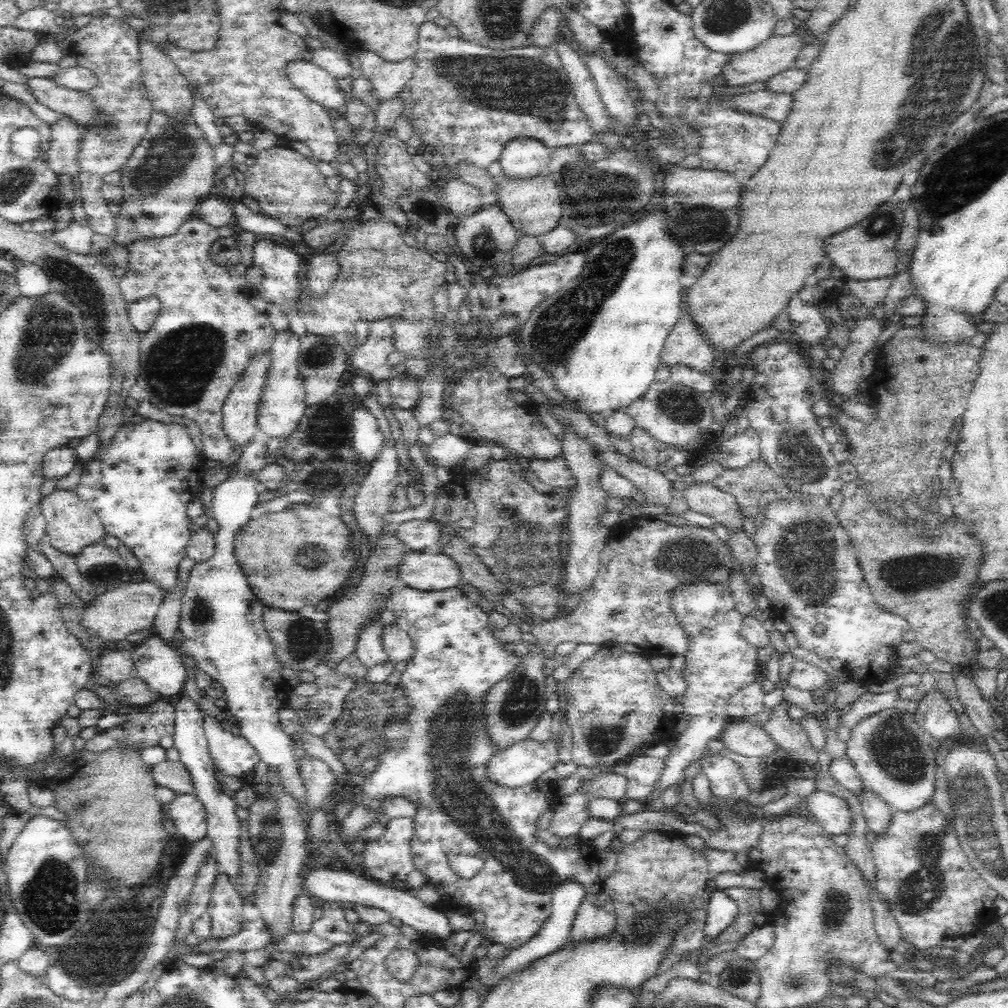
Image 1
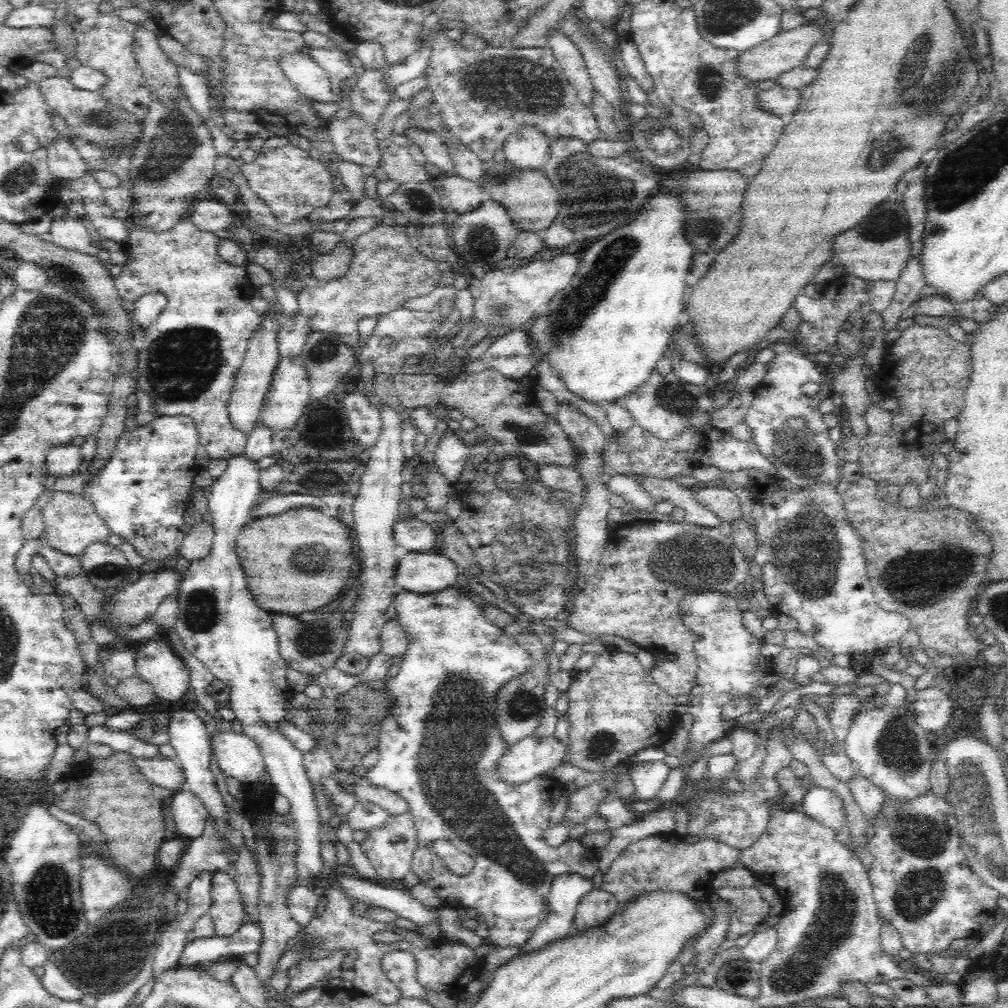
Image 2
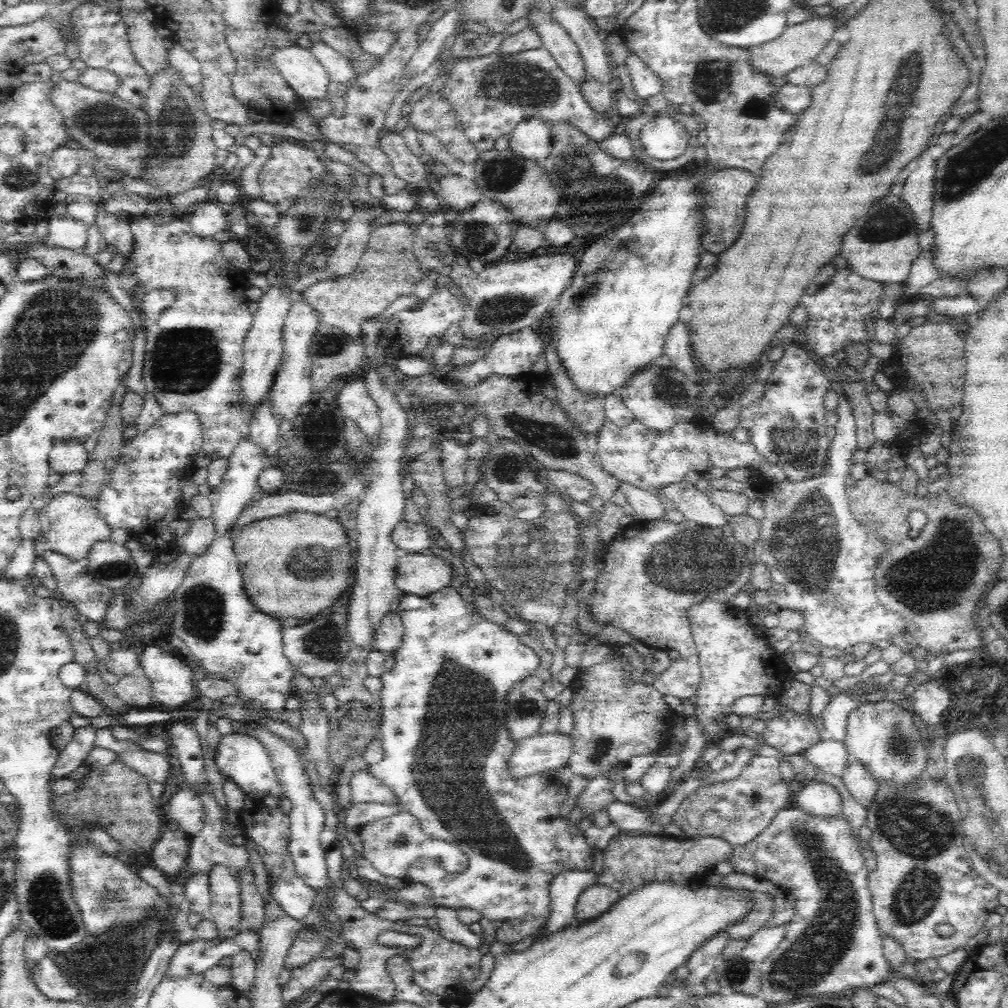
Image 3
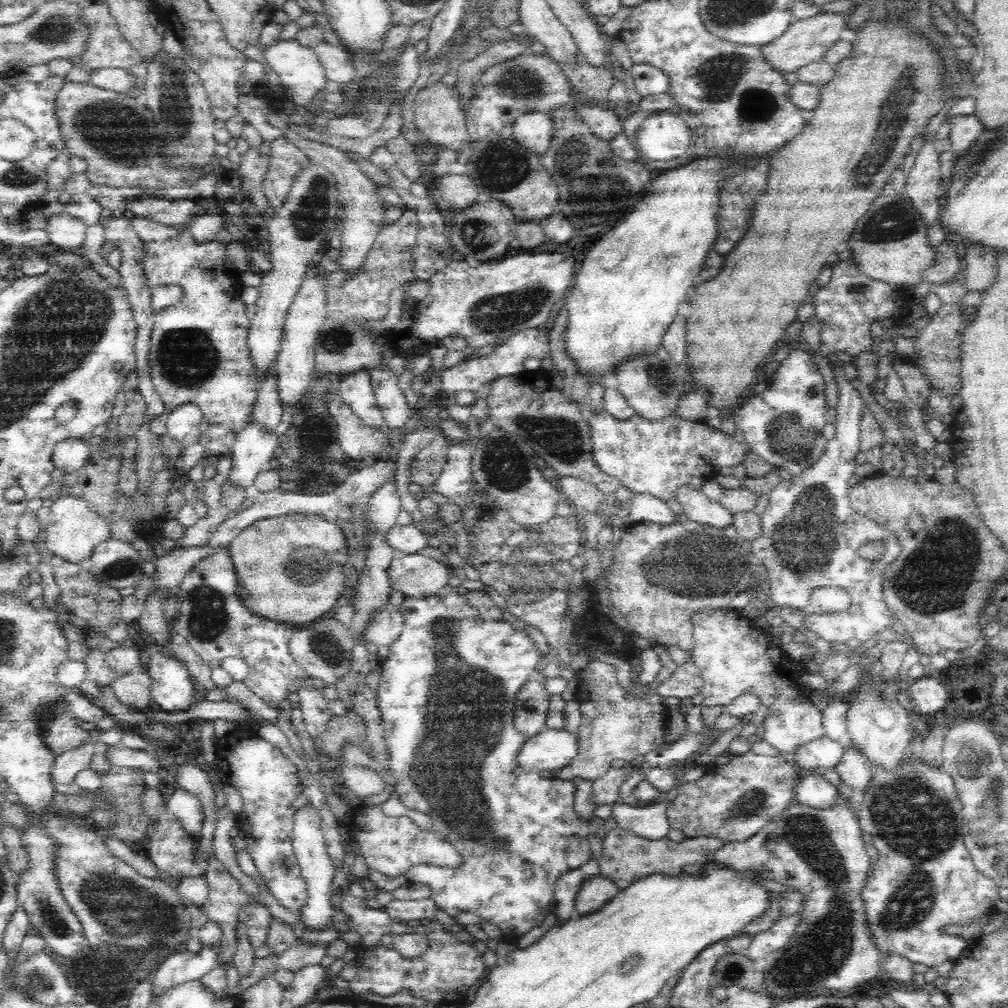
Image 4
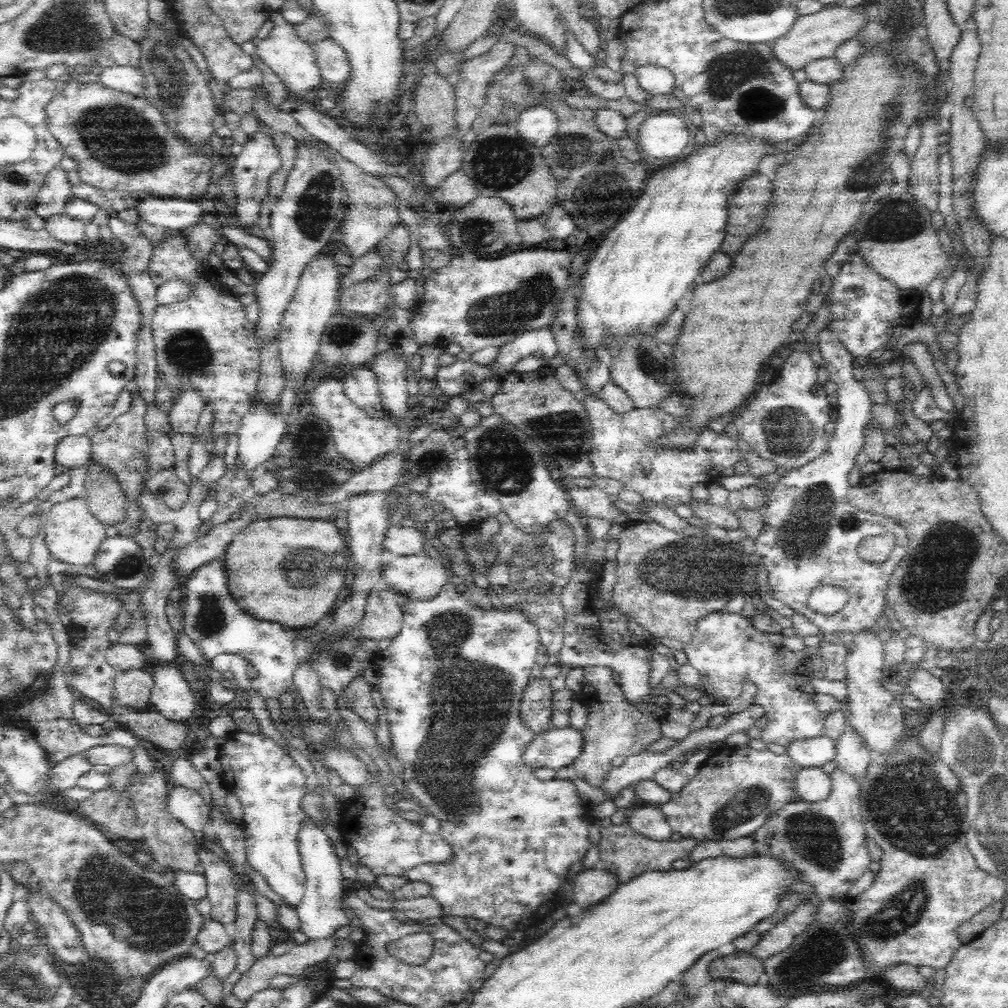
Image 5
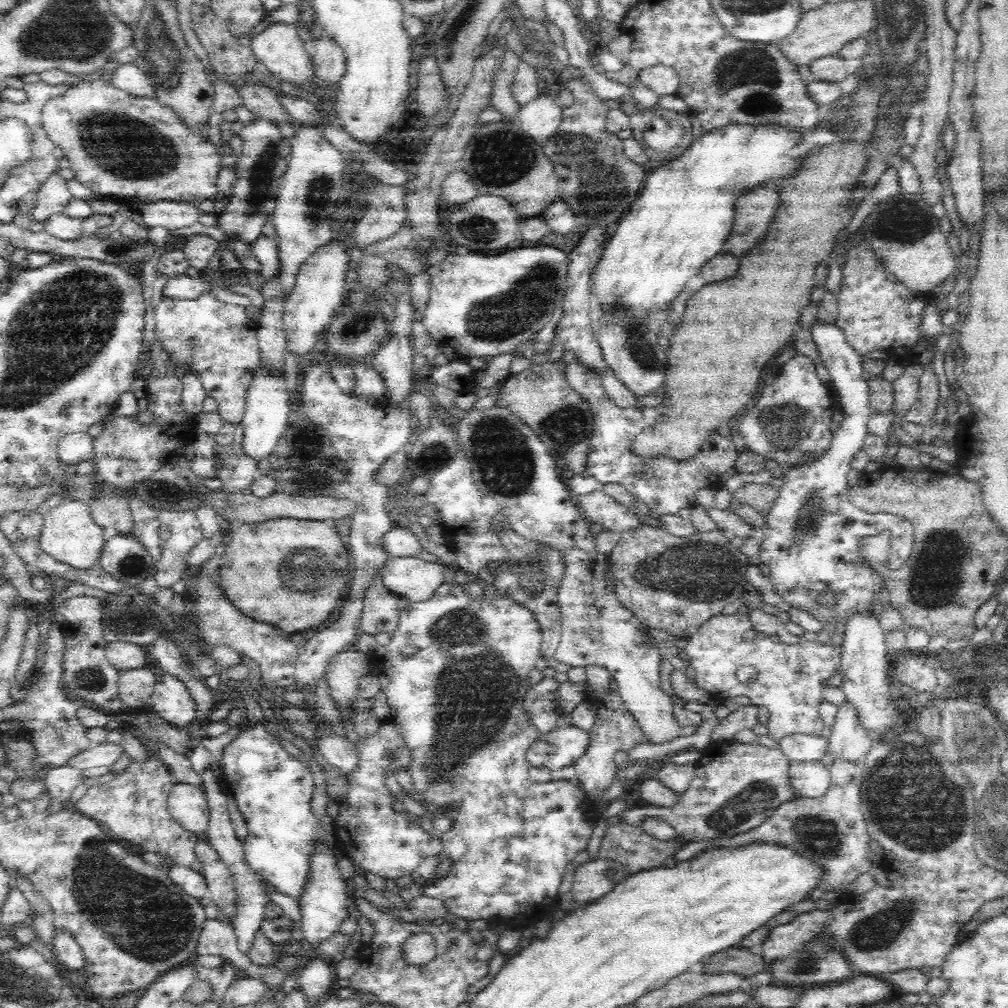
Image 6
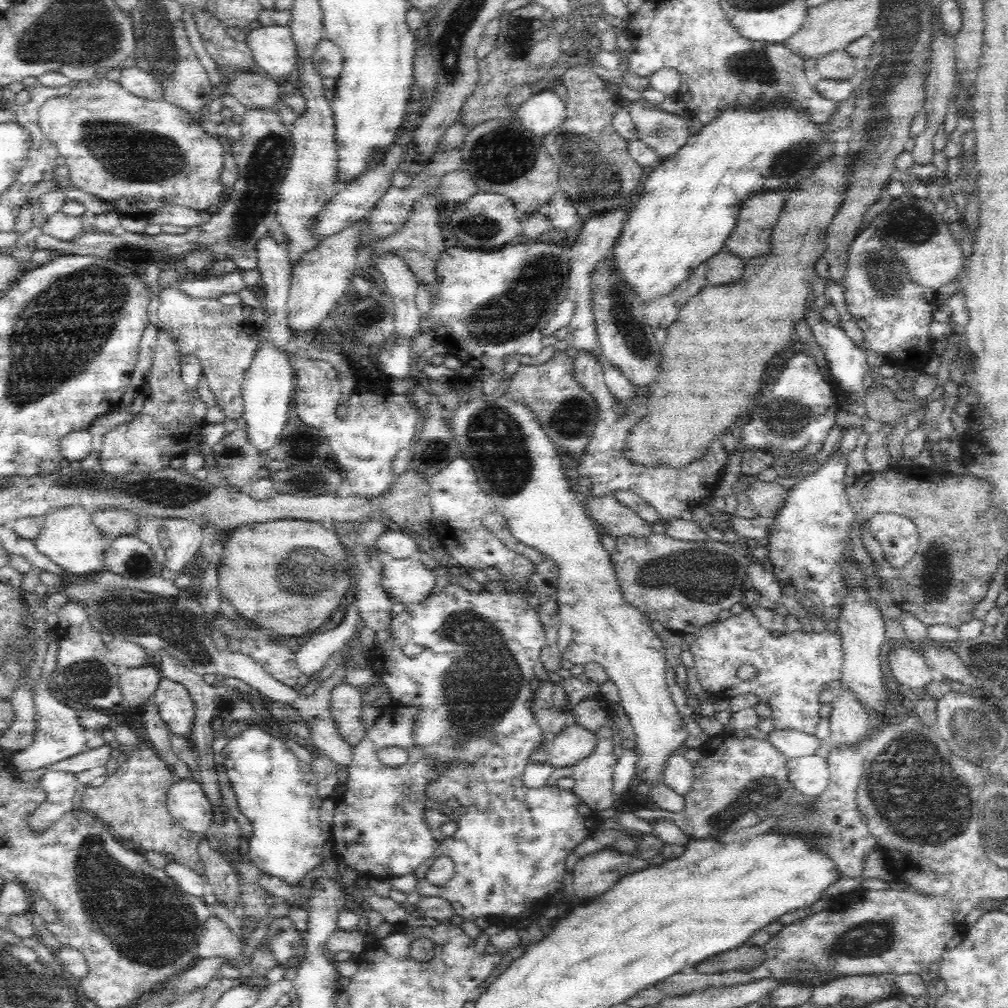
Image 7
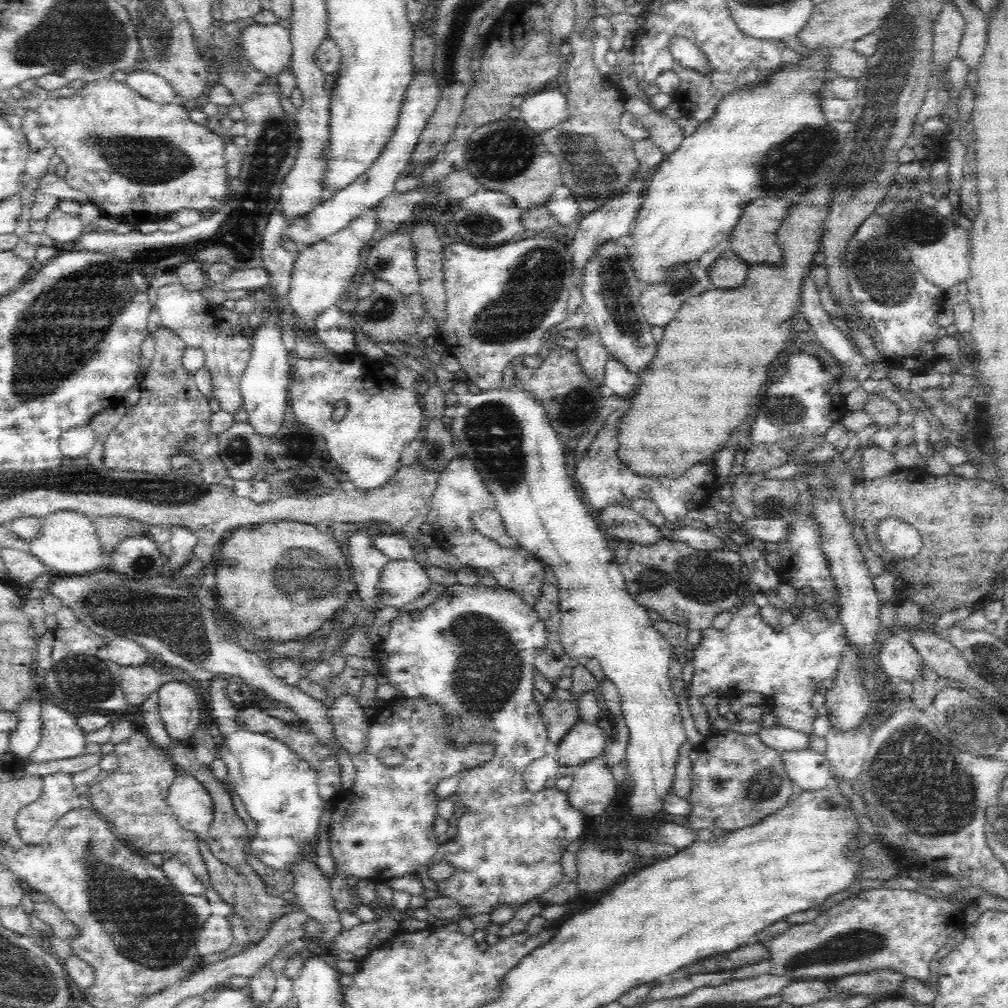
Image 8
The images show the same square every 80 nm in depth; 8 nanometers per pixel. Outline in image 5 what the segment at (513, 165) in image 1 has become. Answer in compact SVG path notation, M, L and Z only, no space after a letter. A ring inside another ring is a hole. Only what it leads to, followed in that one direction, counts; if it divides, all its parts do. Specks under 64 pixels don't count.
M546 105L532 106L520 111L515 122L516 132L523 141L540 150L550 144L558 126L557 115Z

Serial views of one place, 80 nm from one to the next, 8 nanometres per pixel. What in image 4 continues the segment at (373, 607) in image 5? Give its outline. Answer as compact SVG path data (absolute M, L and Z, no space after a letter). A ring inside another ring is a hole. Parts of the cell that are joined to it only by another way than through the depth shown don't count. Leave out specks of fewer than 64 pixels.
M388 604L382 612L378 612L370 628L366 630L365 642L376 645L377 647L389 647L398 642L398 638L403 631L403 617L398 608Z

